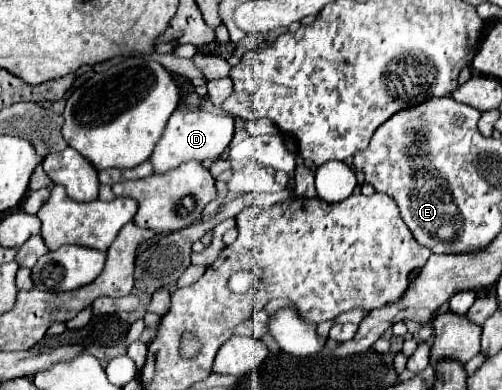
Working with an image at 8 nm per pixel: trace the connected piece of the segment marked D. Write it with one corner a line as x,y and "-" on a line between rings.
177,108
169,122
167,128
157,142
153,154
151,154
151,164
155,172
169,172
171,168
177,168
179,164
187,160
217,160
223,150
229,146
233,138
233,116
231,114
213,114
205,112
201,108

